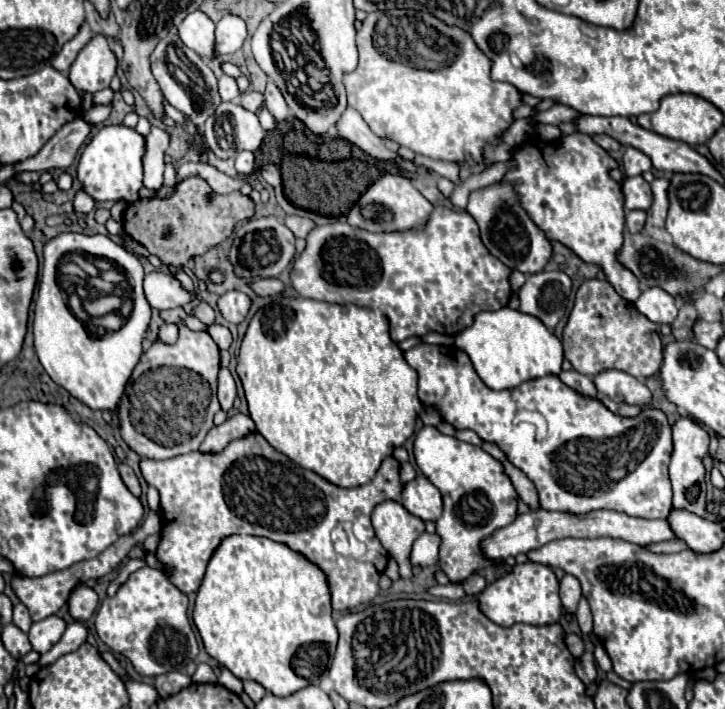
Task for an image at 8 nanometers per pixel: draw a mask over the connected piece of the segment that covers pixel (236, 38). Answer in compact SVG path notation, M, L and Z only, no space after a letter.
M224 15L216 23L216 53L228 55L242 47L246 39L246 23L238 15Z

